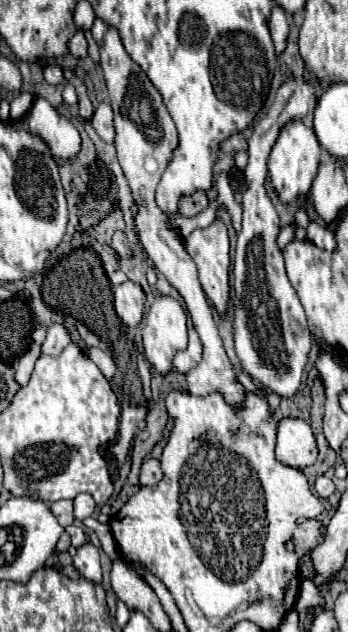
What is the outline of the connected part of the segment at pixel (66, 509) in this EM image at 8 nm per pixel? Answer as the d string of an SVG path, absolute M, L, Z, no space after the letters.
M58 500L58 502L52 502L50 506L52 514L58 518L58 522L66 528L68 524L74 522L74 508L72 508L72 500Z

